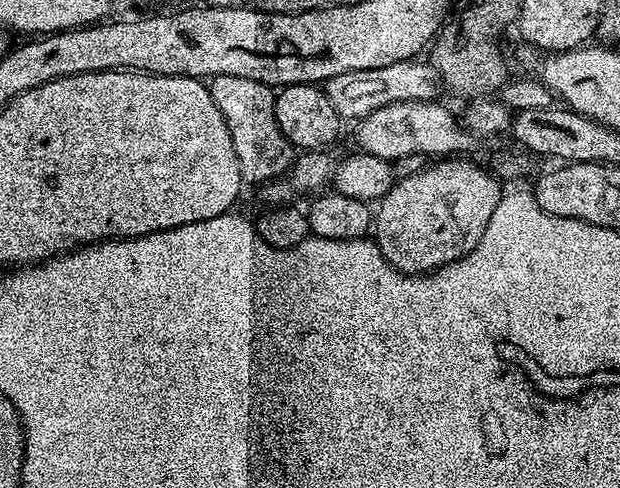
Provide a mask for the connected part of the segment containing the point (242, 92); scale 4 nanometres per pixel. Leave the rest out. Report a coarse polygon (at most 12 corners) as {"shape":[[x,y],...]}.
{"shape":[[215,75],[243,180],[285,176],[296,158],[276,121],[275,88]]}

